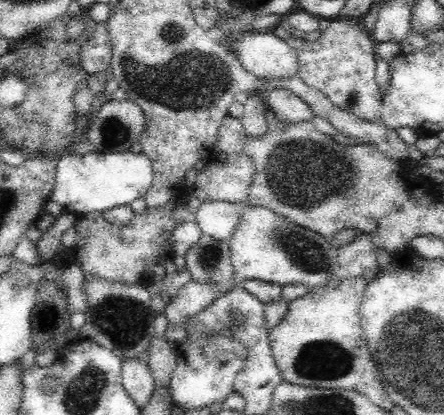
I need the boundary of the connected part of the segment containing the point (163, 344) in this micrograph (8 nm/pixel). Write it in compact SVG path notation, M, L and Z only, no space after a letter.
M153 336L148 347L147 362L156 386L170 387L170 377L176 368L176 351L165 340L164 336Z

